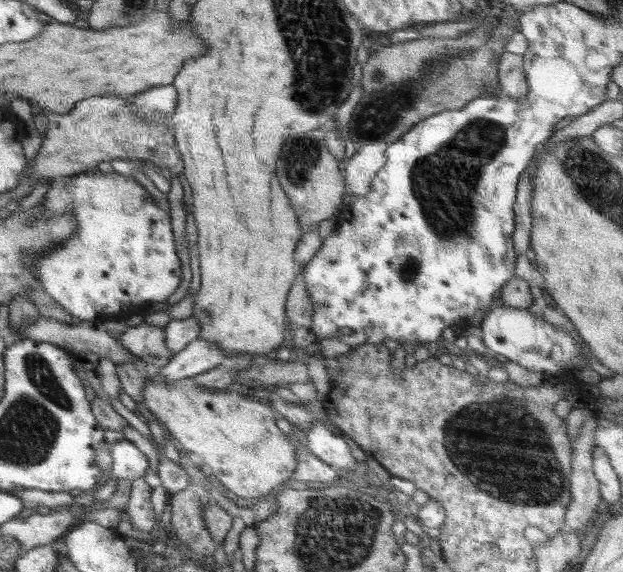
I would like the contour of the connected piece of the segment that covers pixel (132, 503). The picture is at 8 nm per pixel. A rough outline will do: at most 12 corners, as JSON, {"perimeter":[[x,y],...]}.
{"perimeter":[[146,473],[132,481],[126,505],[132,528],[150,533],[158,518]]}

